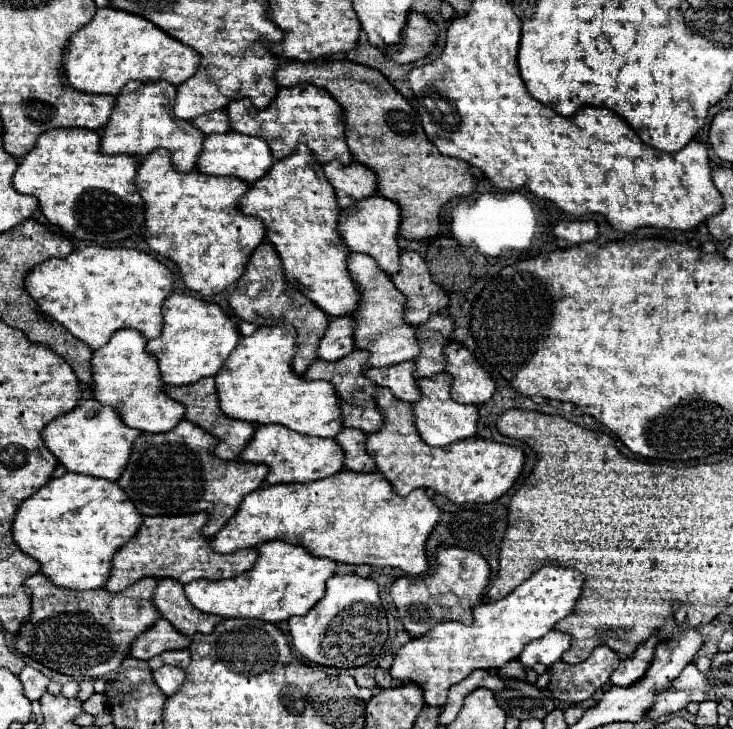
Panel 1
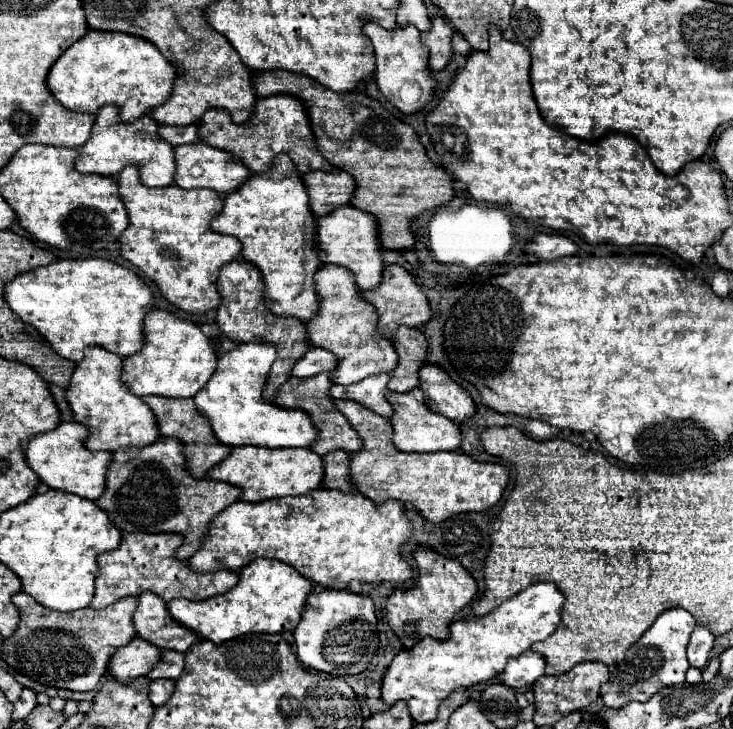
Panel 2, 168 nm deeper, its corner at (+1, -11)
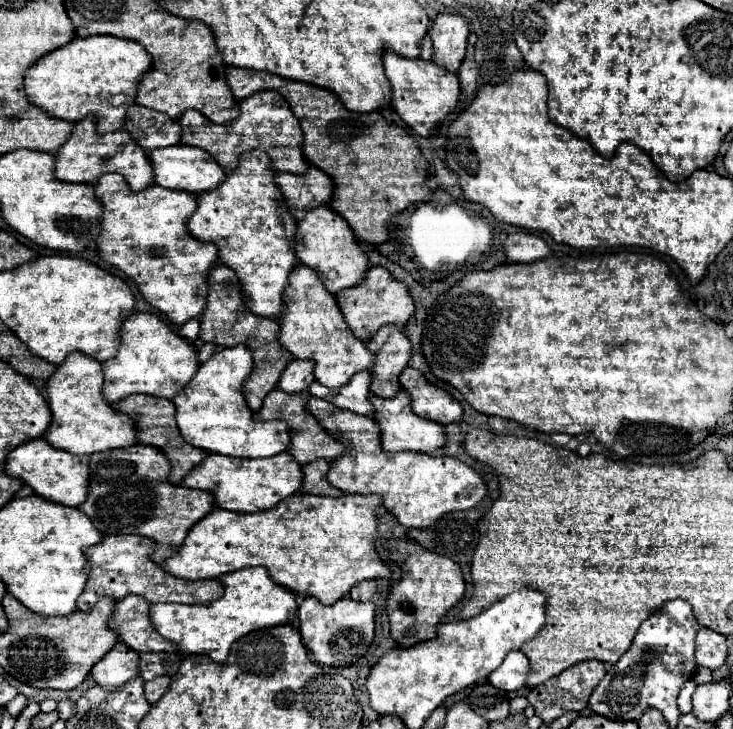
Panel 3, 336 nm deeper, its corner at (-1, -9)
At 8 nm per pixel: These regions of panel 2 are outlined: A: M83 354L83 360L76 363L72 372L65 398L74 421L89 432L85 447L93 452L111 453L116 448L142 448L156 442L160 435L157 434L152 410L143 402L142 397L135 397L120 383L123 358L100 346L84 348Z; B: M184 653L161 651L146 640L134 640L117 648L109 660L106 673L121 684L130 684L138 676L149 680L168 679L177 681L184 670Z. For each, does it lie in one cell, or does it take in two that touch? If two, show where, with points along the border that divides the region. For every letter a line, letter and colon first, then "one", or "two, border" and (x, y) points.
A: one
B: two, border (162, 651), (158, 660), (146, 675)

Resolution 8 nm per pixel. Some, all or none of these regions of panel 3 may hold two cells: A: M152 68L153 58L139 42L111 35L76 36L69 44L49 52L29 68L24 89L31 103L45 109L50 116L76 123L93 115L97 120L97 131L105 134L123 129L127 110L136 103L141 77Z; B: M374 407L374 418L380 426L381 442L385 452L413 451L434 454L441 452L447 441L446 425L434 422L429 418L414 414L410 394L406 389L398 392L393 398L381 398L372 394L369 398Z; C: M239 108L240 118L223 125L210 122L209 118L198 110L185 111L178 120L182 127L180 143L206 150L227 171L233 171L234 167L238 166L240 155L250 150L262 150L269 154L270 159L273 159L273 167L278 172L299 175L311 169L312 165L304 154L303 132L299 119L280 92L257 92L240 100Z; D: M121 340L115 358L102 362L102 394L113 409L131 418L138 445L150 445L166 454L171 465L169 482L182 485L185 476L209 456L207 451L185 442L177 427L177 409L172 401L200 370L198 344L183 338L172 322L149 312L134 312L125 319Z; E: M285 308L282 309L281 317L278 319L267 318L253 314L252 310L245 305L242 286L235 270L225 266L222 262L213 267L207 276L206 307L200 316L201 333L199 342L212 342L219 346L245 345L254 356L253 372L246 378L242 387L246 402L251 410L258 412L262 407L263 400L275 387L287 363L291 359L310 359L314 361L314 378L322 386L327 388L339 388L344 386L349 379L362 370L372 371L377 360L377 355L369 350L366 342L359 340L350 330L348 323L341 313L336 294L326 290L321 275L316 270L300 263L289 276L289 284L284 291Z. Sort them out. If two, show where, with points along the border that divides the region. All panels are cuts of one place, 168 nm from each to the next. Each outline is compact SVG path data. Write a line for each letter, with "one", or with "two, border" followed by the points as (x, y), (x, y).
A: one
B: one
C: one
D: two, border (171, 400), (146, 393), (134, 393), (112, 403)
E: two, border (278, 319), (280, 329), (277, 340), (294, 358)

